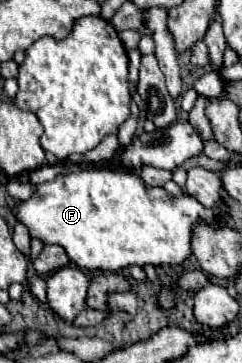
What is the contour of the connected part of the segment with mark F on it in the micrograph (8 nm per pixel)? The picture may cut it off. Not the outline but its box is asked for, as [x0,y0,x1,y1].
[18,169,226,271]

